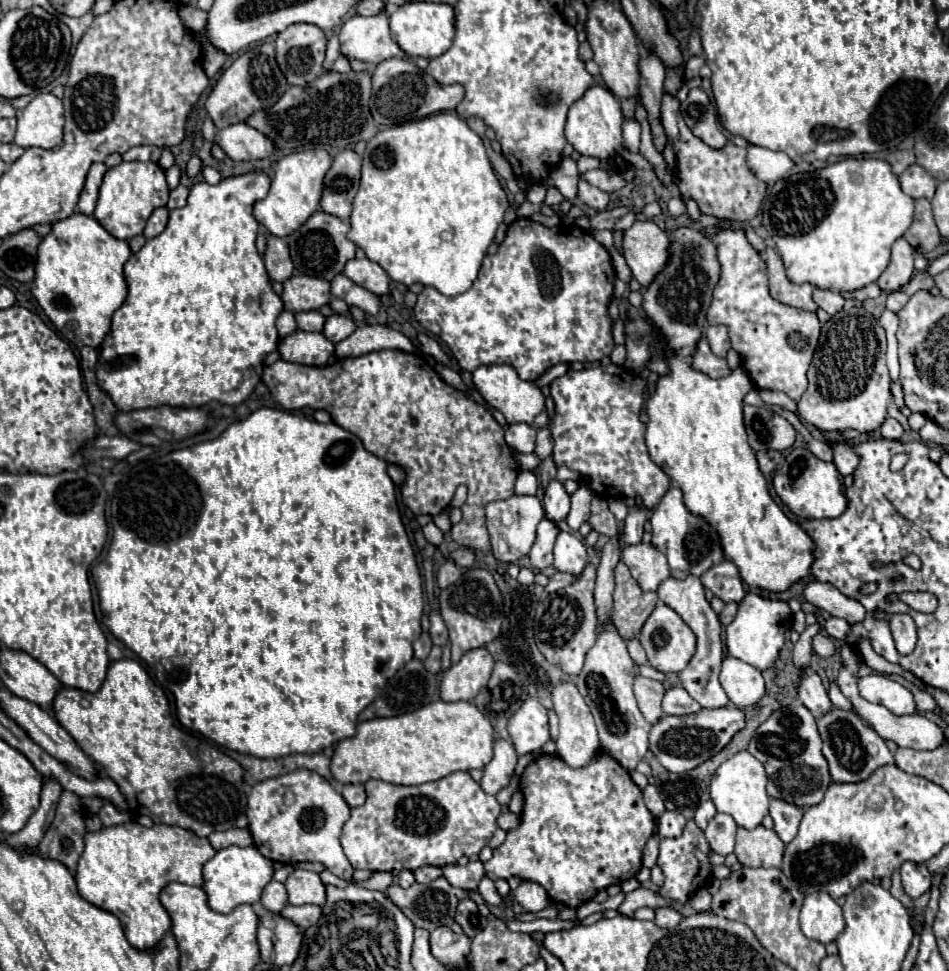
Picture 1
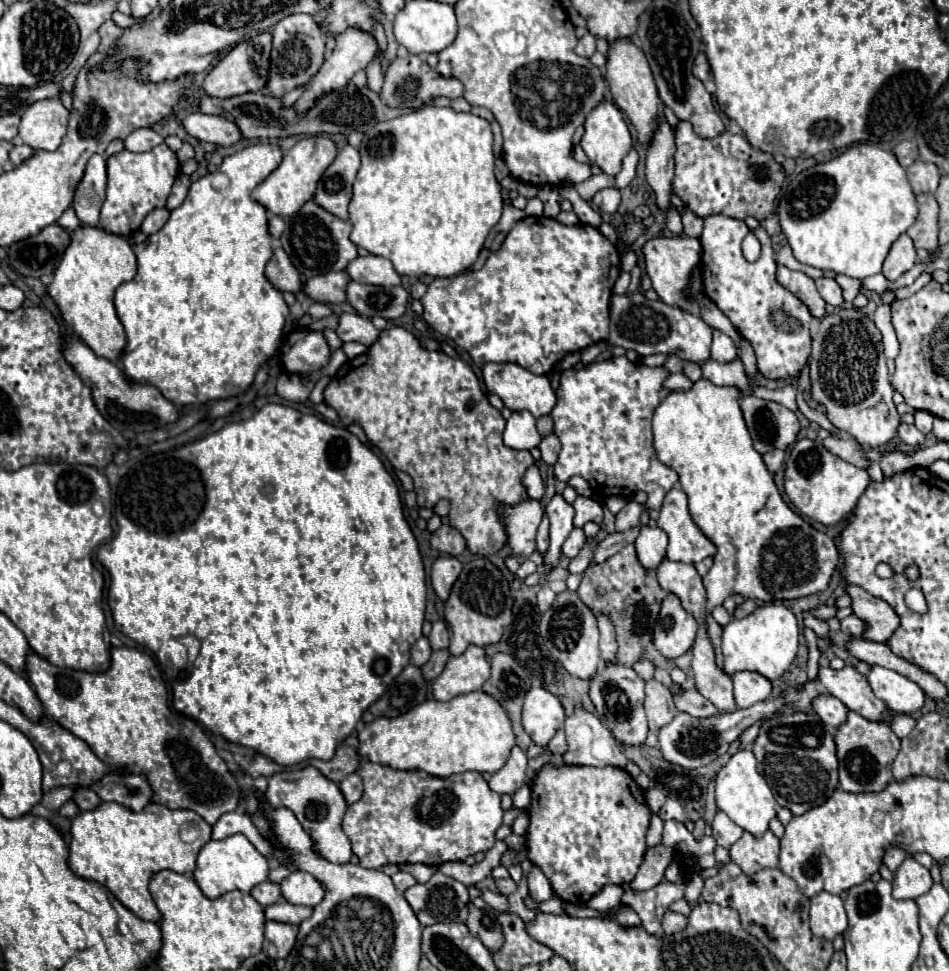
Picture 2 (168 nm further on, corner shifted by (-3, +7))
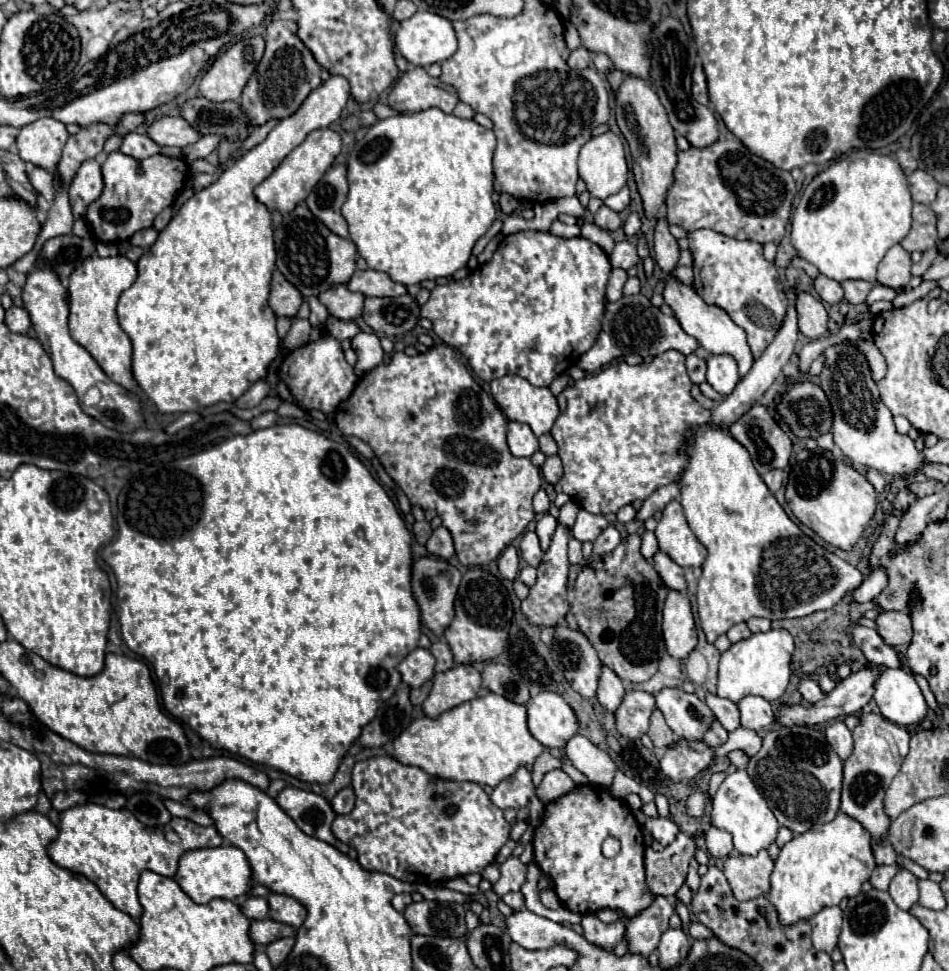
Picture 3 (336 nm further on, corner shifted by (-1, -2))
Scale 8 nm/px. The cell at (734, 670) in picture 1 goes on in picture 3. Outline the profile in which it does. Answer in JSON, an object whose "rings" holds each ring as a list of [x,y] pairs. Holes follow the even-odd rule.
{"rings":[[[745,696],[741,702],[737,702],[737,708],[741,712],[741,726],[751,728],[755,732],[769,732],[775,720],[775,714],[771,710],[771,704],[761,696]]]}

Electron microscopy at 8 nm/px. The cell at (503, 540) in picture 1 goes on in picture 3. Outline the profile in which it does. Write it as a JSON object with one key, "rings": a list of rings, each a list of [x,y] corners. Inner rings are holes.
{"rings":[[[525,532],[521,538],[521,558],[529,564],[529,566],[539,566],[539,562],[543,560],[543,552],[539,548],[539,538],[535,532]]]}

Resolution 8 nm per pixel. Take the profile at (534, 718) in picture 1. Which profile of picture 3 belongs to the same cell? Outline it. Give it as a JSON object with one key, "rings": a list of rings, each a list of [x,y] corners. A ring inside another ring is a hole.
{"rings":[[[541,692],[527,704],[529,732],[545,748],[563,748],[577,732],[577,718],[569,704],[555,692]]]}

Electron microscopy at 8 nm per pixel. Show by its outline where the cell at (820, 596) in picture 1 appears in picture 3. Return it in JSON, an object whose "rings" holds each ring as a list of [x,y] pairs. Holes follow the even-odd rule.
{"rings":[[[879,612],[879,616],[875,618],[877,624],[877,634],[881,634],[881,638],[885,642],[889,642],[889,646],[907,646],[911,642],[911,620],[909,614],[905,612]]]}

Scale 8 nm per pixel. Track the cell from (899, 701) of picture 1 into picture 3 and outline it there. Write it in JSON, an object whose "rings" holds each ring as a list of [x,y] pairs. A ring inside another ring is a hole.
{"rings":[[[881,666],[881,674],[877,674],[877,682],[873,684],[873,688],[873,700],[887,720],[899,726],[915,726],[925,718],[925,698],[915,678],[903,668]]]}

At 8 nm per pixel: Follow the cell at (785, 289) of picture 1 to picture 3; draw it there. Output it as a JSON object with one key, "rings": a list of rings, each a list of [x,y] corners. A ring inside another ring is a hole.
{"rings":[[[809,292],[797,294],[797,314],[799,314],[799,330],[815,340],[825,336],[827,332],[827,312],[821,300],[815,300]]]}

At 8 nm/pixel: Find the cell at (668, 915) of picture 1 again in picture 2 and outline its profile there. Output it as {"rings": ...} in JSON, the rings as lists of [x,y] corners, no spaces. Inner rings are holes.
{"rings":[[[669,911],[667,917],[663,919],[663,929],[665,929],[665,935],[673,935],[673,933],[679,933],[687,927],[687,917],[681,915],[681,913],[673,913]]]}

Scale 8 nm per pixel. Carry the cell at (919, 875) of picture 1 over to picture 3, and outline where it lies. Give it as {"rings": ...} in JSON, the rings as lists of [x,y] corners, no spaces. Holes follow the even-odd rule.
{"rings":[[[899,870],[891,880],[889,894],[901,910],[909,910],[919,900],[919,878],[909,870]]]}

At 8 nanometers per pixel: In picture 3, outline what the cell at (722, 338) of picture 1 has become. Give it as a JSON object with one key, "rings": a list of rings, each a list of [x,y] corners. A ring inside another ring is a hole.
{"rings":[[[711,354],[707,360],[707,382],[723,396],[731,394],[739,382],[737,362],[729,354]]]}

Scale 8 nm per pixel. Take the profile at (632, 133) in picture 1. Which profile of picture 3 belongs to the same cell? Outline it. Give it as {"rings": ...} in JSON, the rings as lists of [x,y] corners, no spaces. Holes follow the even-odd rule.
{"rings":[[[625,186],[625,188],[621,188],[617,194],[609,196],[609,198],[605,200],[605,204],[607,204],[609,208],[613,208],[615,212],[621,212],[621,210],[629,204],[629,188]]]}

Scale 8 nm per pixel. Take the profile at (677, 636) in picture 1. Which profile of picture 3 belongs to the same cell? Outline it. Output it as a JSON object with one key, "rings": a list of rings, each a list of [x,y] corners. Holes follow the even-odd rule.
{"rings":[[[669,590],[663,608],[663,640],[671,658],[685,660],[697,646],[697,628],[687,594]]]}

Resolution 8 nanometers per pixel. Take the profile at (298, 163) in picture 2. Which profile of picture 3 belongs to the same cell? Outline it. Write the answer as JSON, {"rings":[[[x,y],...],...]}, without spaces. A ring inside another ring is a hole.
{"rings":[[[329,128],[311,132],[293,152],[287,154],[287,158],[273,170],[273,174],[255,188],[255,198],[269,210],[289,214],[293,206],[299,206],[309,196],[309,190],[313,190],[313,186],[321,180],[321,176],[327,172],[327,168],[333,164],[339,152],[341,152],[341,138],[337,132]]]}

